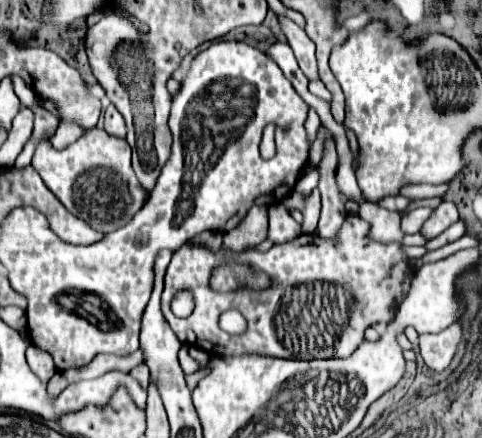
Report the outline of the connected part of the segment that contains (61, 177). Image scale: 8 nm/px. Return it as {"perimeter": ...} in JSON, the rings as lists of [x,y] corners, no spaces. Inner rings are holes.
{"perimeter":[[[92,128],[90,132],[84,132],[74,144],[68,144],[62,150],[56,150],[50,144],[50,136],[42,138],[36,144],[32,168],[40,174],[40,178],[54,192],[54,196],[58,196],[58,200],[74,216],[84,218],[88,224],[92,224],[94,228],[98,228],[102,232],[118,230],[118,226],[124,226],[144,204],[144,190],[138,184],[134,170],[130,166],[130,144],[126,142],[126,138],[110,136],[102,128]],[[92,174],[94,174],[94,178],[98,174],[98,182],[94,180],[94,184],[92,182],[82,184],[82,178],[88,180],[88,178],[92,178]],[[80,192],[88,192],[88,194],[94,192],[96,200],[82,202],[82,200],[78,200],[78,198],[84,198],[84,196],[78,196]]]}

